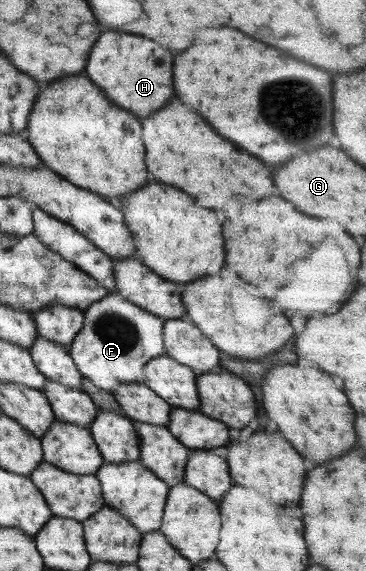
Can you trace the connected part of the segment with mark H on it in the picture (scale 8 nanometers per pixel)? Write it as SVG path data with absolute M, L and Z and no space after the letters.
M104 32L90 50L86 64L86 76L94 86L98 86L104 96L118 108L134 116L150 116L172 98L172 56L168 50L160 48L156 42L122 34Z

